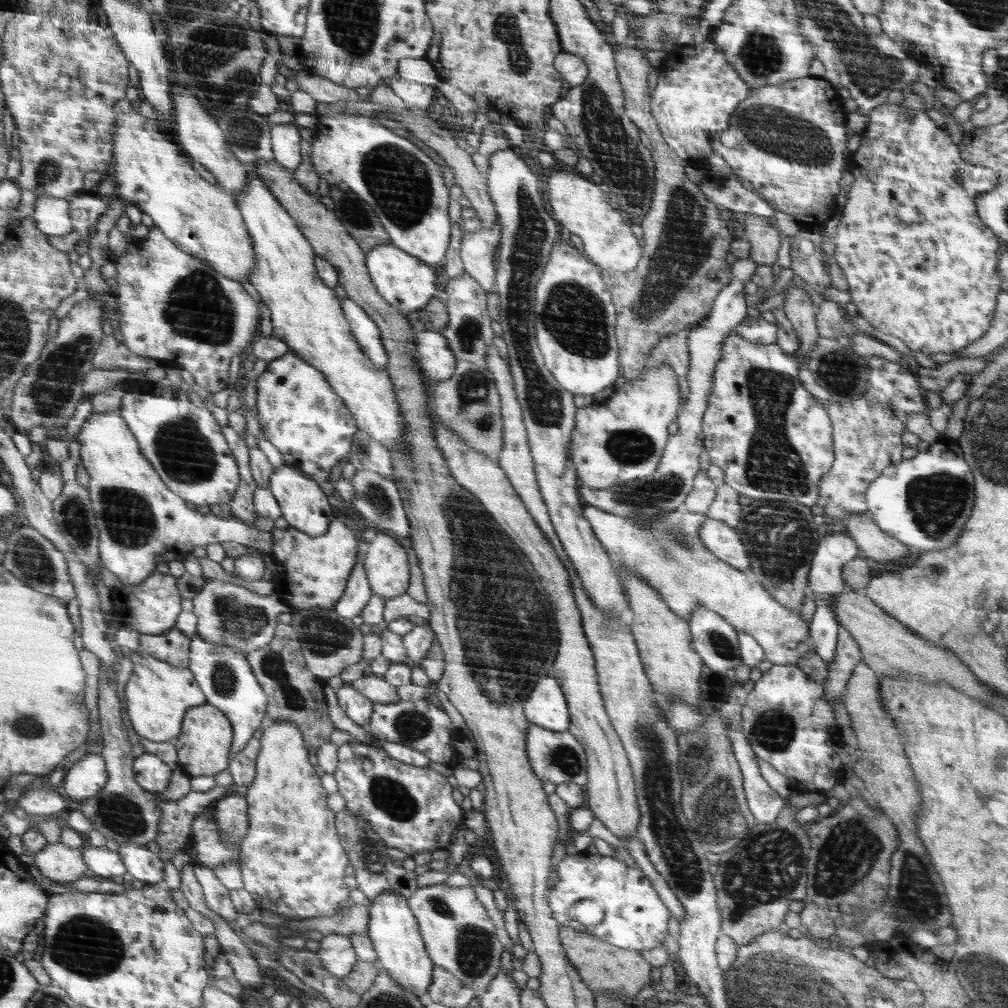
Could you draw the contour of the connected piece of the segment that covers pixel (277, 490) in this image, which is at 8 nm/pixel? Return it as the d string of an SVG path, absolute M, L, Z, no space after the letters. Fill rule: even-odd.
M286 464L275 468L274 474L270 476L268 489L276 498L282 517L287 520L289 526L307 533L308 536L324 535L331 522L337 519L336 510L332 508L333 496L328 496L328 492L324 492L324 484L316 483Z

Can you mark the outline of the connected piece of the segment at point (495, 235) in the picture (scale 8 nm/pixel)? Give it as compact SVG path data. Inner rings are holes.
M495 223L493 228L478 229L463 233L461 238L460 258L464 273L470 275L485 290L495 291L495 268L492 260L499 246L501 224Z

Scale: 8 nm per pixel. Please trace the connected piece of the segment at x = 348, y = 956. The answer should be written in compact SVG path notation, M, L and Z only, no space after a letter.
M340 933L327 934L323 935L319 943L316 957L322 961L326 971L340 979L352 972L352 968L358 963L358 957L349 936Z

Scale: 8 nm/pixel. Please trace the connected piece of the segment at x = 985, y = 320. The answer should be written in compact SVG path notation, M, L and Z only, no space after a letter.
M910 86L904 88L904 103L881 104L870 112L868 120L868 127L861 133L860 146L850 157L850 171L854 181L846 204L840 210L841 219L834 238L836 264L840 266L848 281L847 291L851 294L852 304L857 306L858 313L864 316L864 320L873 328L900 338L911 351L923 352L926 355L960 351L986 334L991 320L994 319L996 307L999 306L999 292L1004 292L1004 276L1000 276L998 272L998 260L1004 254L1007 243L983 223L978 213L979 196L996 188L1000 176L986 165L978 165L965 159L960 143L956 144L956 140L952 140L952 132L947 132L947 128L941 128L940 124L936 124L936 120L932 120L932 116L928 115L928 108L924 106L924 100L920 99L920 95L915 94Z

